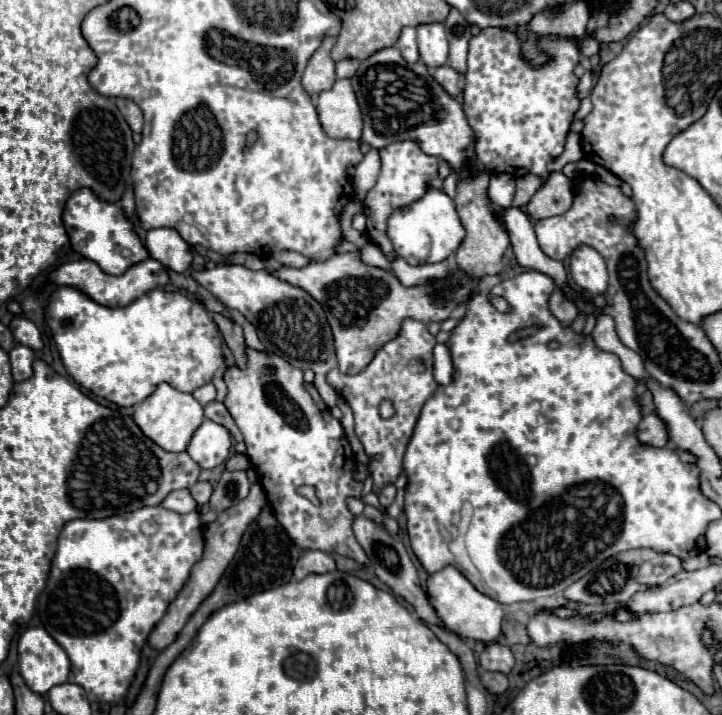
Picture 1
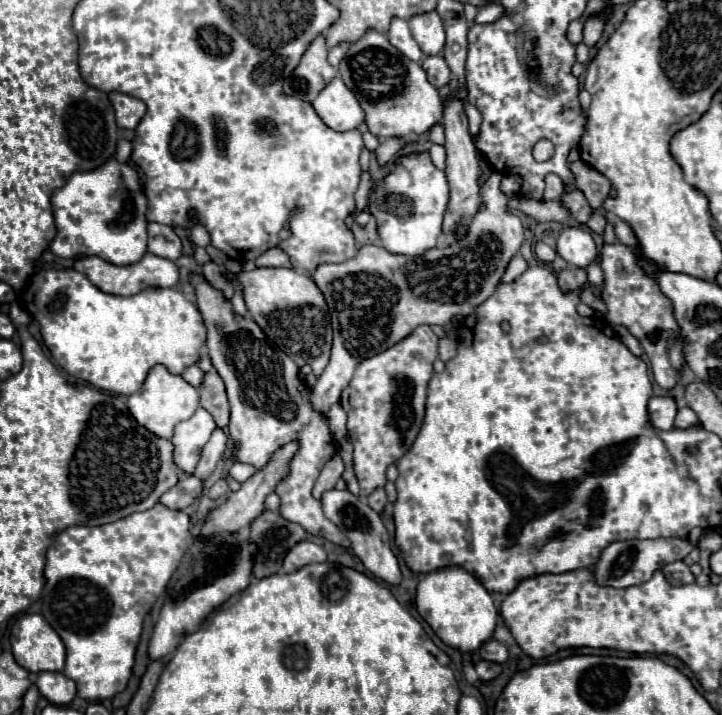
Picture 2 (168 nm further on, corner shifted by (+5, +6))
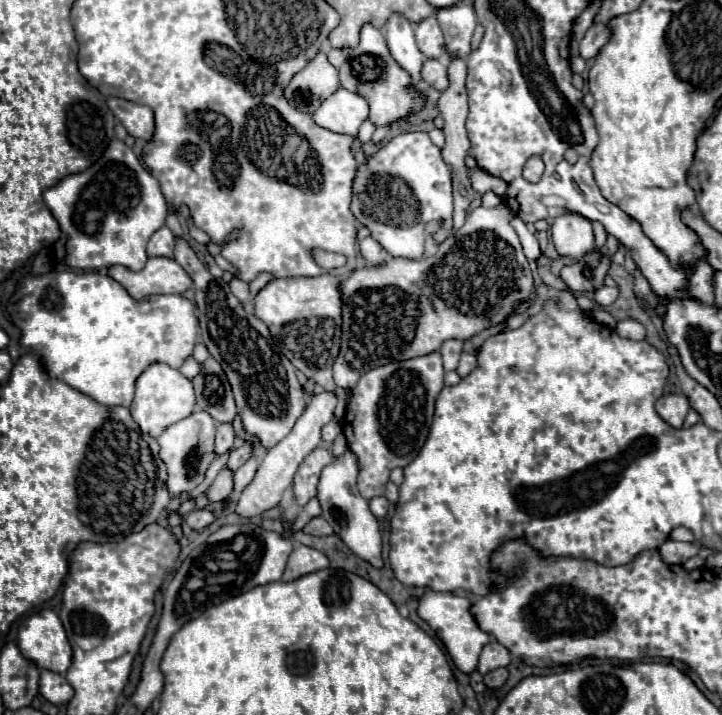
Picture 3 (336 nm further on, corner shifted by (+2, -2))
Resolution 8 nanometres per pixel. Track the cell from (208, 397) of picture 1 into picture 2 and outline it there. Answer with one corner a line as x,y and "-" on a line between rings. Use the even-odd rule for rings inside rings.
192,365
192,367
188,367
188,369
182,373
182,379
184,379
186,383
190,383
192,387
200,389
200,383
204,381
204,373
200,371
198,365

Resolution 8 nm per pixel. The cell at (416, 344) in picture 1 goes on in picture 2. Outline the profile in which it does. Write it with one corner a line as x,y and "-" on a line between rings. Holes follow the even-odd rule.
420,325
416,327
408,337
404,337
400,343
388,347
386,351
364,359
352,381
348,383
348,387
342,391
342,407
348,415
348,437
354,445
354,471
360,483
360,497
366,499
374,489
384,487
386,485
386,469
388,465
396,463
414,443
422,419
424,419
424,403
426,403
426,387
430,377
434,375
432,363
436,361
438,353
436,353
436,345
438,345
438,337
432,333
432,329
428,325

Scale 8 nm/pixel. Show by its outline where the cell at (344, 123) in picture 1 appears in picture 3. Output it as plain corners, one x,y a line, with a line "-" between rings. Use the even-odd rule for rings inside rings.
339,87
331,97
327,97
321,107
313,113
313,121
333,133
357,135
359,125
367,119
369,107
361,95
355,95

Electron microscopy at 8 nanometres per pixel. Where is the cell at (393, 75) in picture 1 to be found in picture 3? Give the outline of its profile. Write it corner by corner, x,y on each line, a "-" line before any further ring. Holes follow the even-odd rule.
363,25
361,41
355,49
349,51
347,61
339,69
339,79
345,89
359,93
361,97
367,99
371,107
369,119
375,125
389,125
401,117
407,117
411,111
423,109
425,105
425,99
419,95
419,91
411,87
411,77
391,57
383,31
371,25

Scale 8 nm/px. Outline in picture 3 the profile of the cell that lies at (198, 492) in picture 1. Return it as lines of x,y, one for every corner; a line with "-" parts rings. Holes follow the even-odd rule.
219,423
217,425
217,439
215,439
215,453
223,455
225,451
229,451
235,443
235,431
231,423

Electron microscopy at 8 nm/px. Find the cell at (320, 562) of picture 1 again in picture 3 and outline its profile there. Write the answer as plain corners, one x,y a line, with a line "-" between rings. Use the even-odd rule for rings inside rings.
297,545
287,561
287,567
285,567
285,573
283,573
283,581
293,581
301,575
307,575
307,573
313,573
313,571
321,571
321,569
327,569
329,567
329,559
313,549
313,547
305,547
305,545

